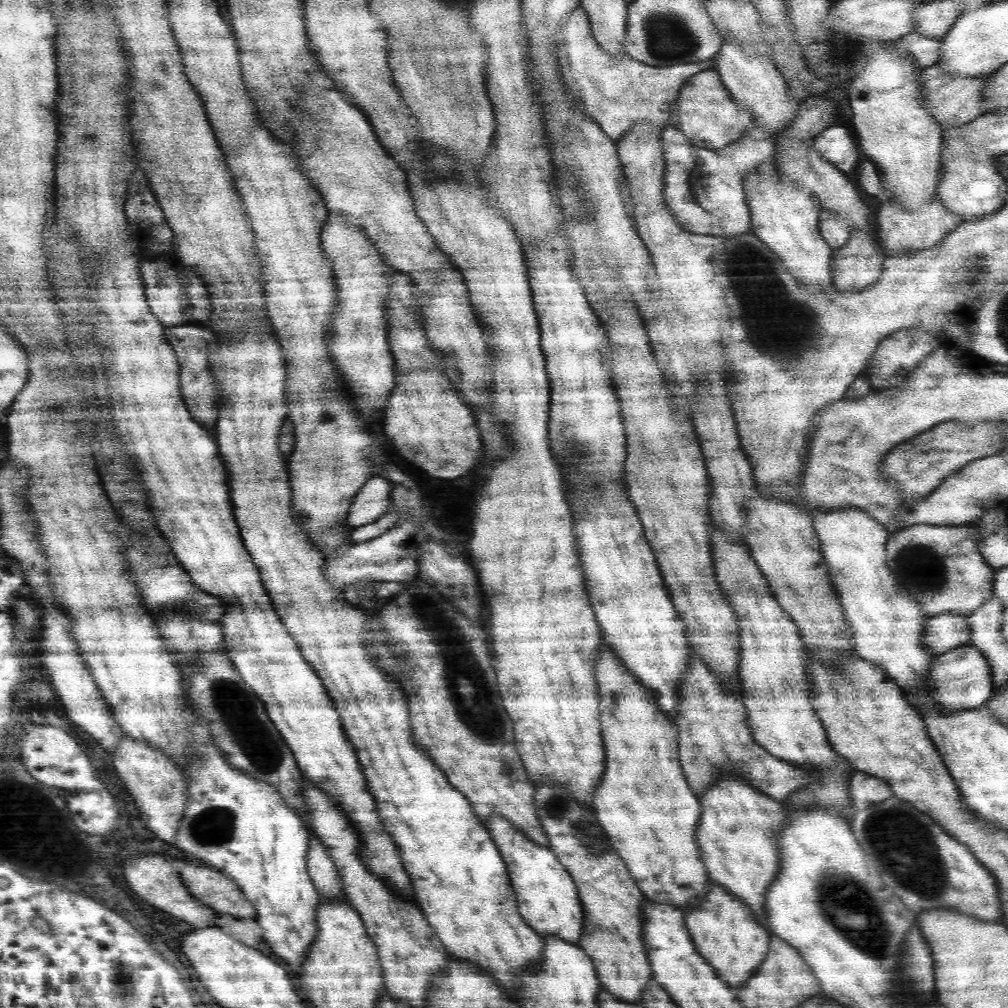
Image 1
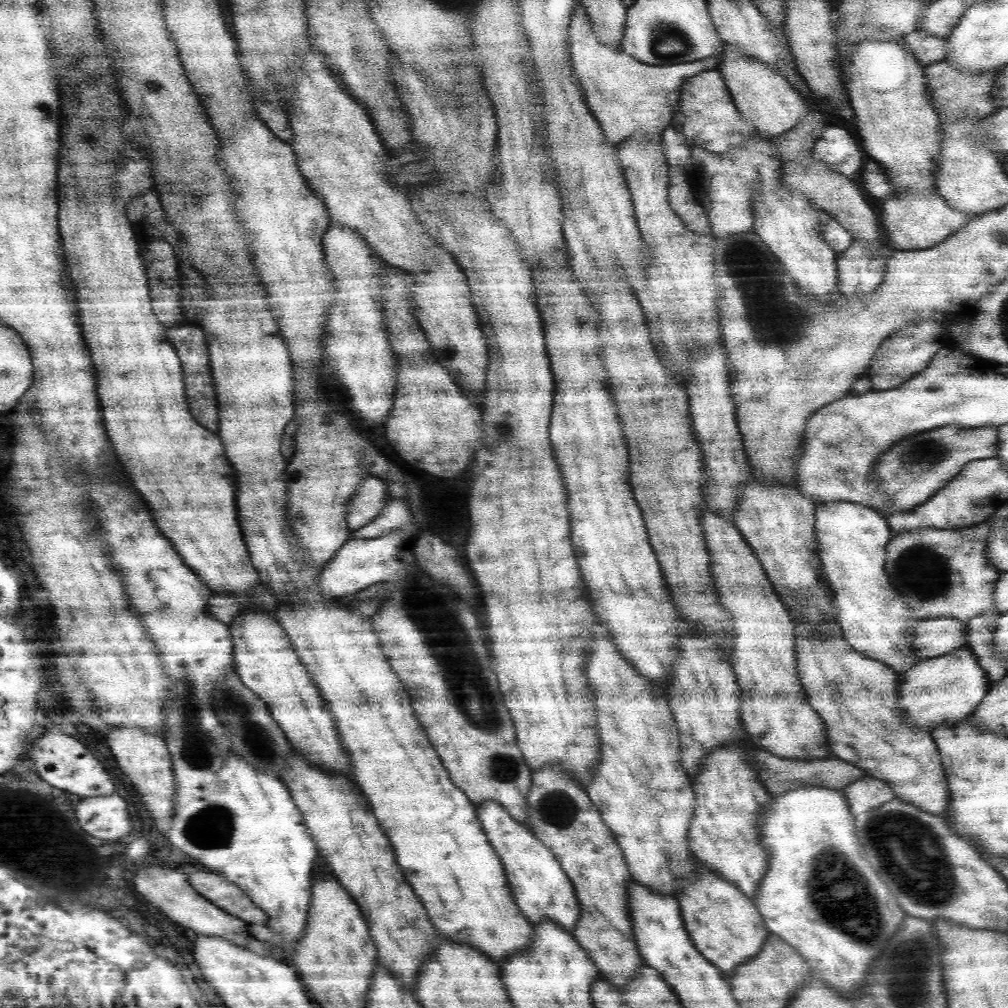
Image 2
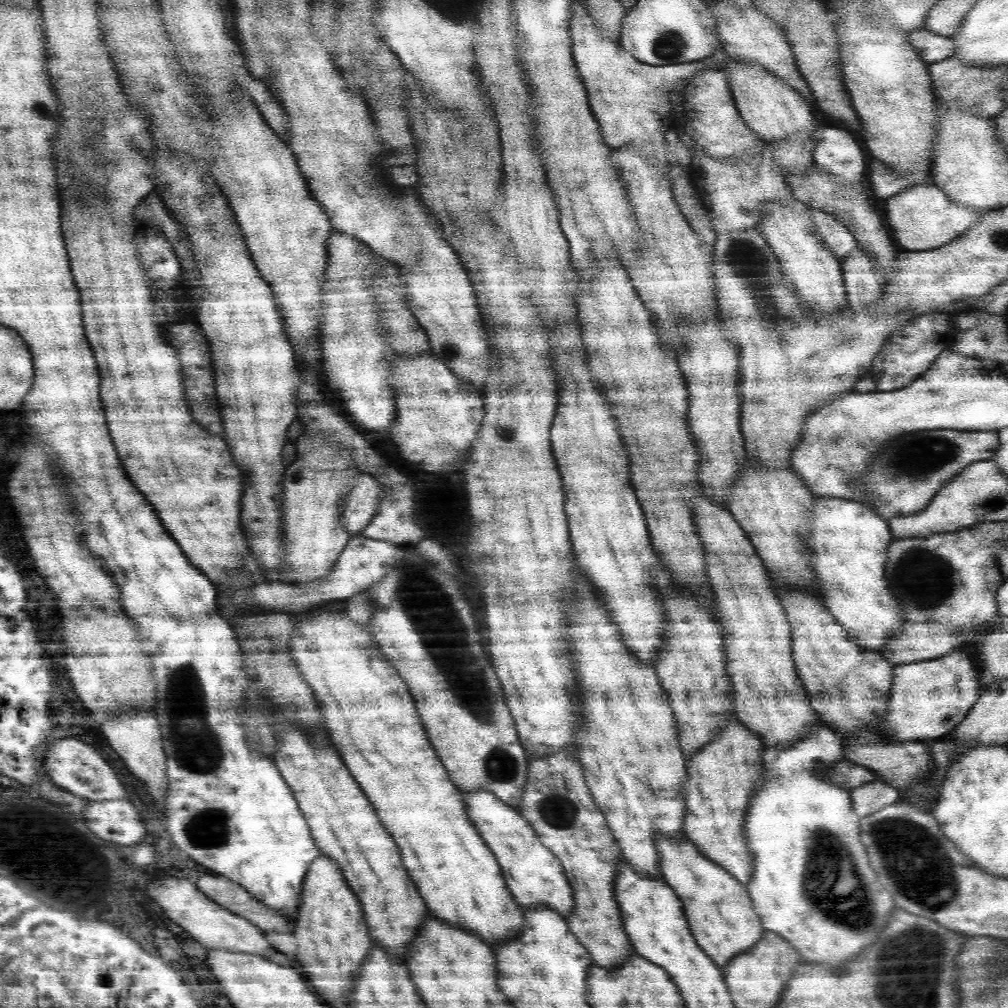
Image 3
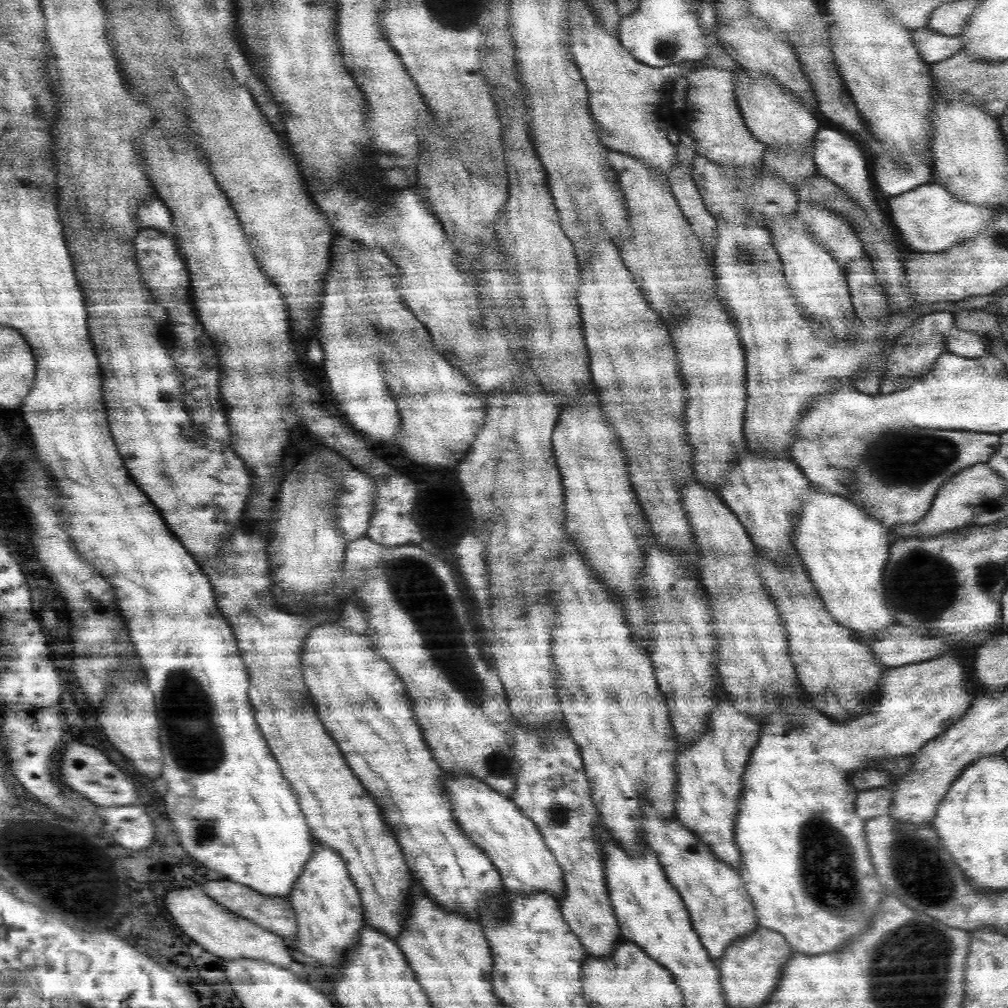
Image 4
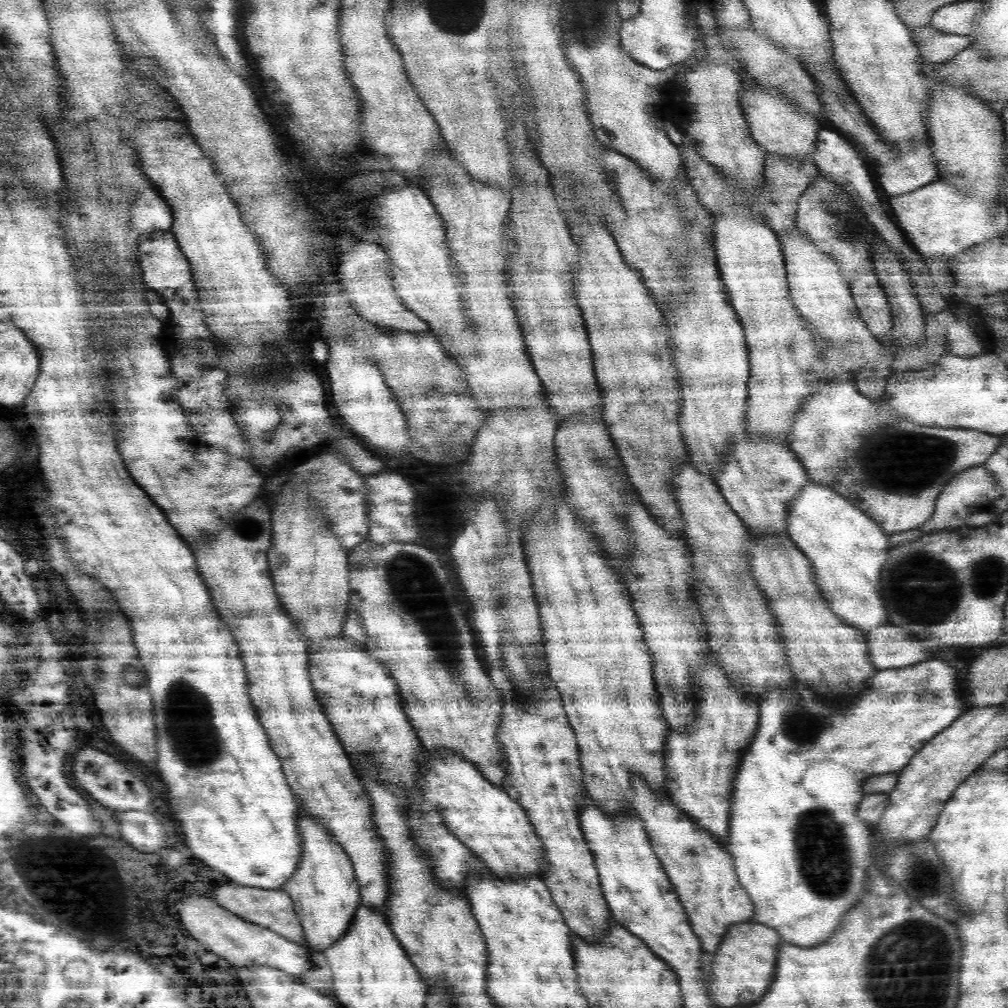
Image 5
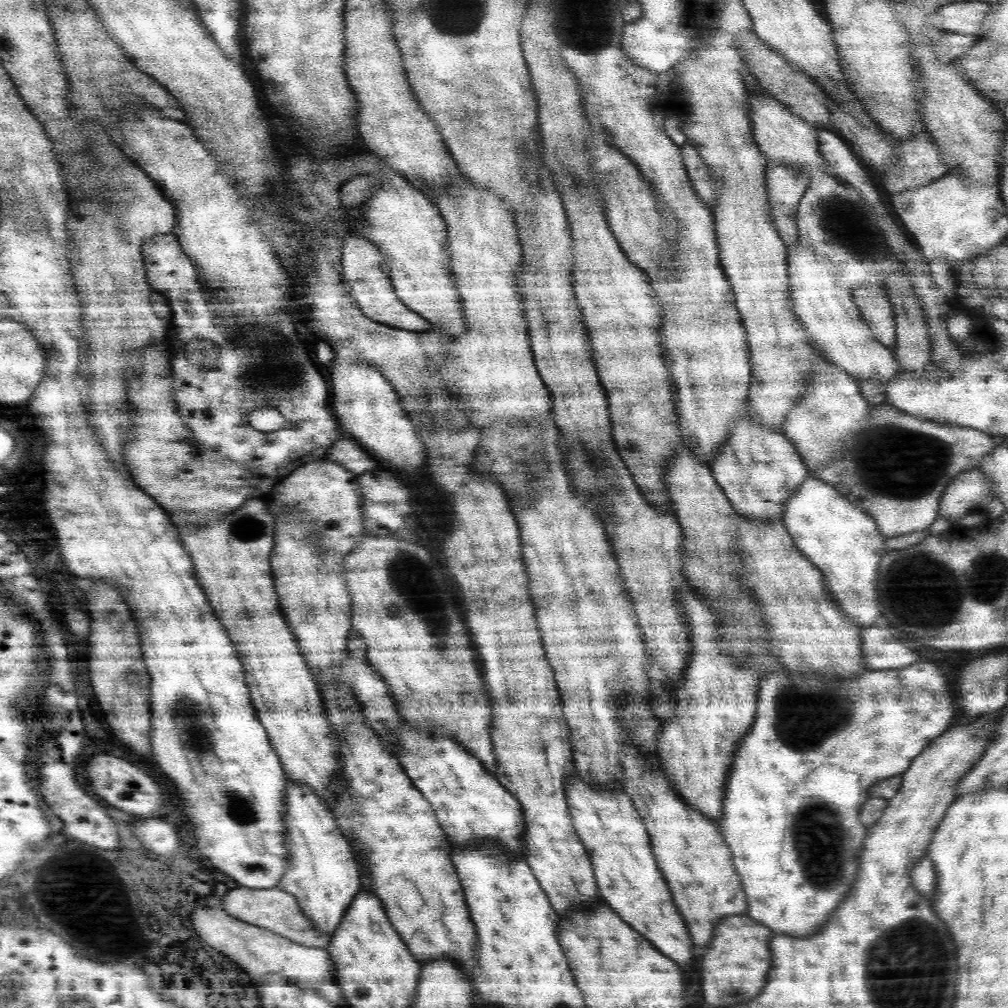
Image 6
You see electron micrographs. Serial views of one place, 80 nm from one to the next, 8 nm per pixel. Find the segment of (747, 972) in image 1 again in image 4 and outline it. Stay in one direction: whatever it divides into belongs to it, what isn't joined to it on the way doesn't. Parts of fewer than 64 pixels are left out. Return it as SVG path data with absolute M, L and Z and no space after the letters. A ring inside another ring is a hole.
M645 805L644 840L648 849L658 857L668 881L682 897L692 926L713 960L721 958L728 944L748 937L760 927L752 897L744 888L738 870L718 860L677 818L668 822L650 805Z

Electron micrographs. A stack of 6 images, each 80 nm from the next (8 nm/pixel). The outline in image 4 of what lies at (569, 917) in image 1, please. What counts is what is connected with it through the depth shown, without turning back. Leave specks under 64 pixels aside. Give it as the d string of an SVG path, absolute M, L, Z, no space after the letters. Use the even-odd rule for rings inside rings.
M446 773L445 776L446 791L450 792L449 798L452 799L454 806L453 816L460 822L474 844L482 848L492 859L501 874L505 890L510 893L526 893L526 896L530 893L546 892L550 893L550 897L554 897L556 902L564 900L565 877L561 866L552 851L546 847L544 837L539 833L534 821L524 815L511 798L496 793L496 790L490 789L484 782L475 781L470 773L467 775L464 773L458 778L451 777L450 773Z

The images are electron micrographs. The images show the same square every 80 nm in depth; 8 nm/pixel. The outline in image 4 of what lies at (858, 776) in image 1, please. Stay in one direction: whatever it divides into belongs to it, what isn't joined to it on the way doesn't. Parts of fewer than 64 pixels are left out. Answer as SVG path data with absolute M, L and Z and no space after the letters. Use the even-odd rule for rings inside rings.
M878 787L873 790L860 791L856 793L855 814L864 822L868 819L877 818L879 815L886 815L893 805L891 788Z

